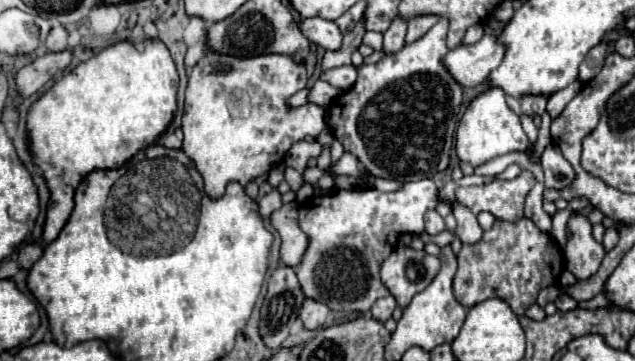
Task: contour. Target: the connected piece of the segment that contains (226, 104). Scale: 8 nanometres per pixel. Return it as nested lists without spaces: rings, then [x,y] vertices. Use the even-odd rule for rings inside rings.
[[[206,52],[204,58],[192,68],[186,88],[186,106],[182,116],[182,152],[196,164],[198,172],[204,178],[204,192],[210,198],[220,198],[228,182],[240,182],[246,186],[258,176],[268,174],[274,162],[282,162],[290,146],[304,136],[318,136],[322,128],[322,108],[318,106],[300,106],[288,110],[286,98],[294,92],[306,88],[308,76],[302,64],[296,64],[290,56],[266,54],[254,58],[236,58],[216,52]]]

